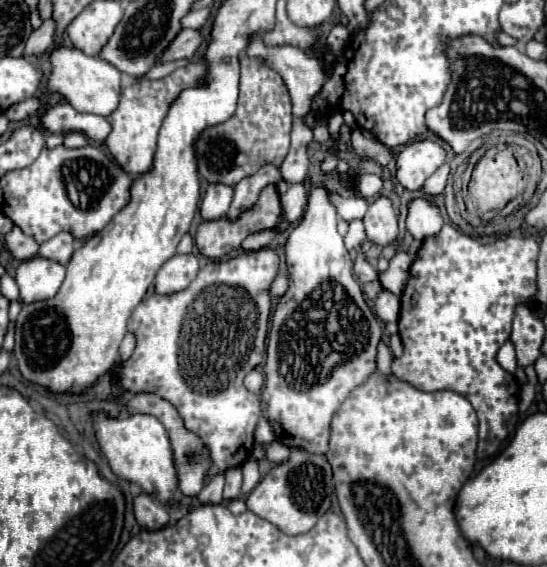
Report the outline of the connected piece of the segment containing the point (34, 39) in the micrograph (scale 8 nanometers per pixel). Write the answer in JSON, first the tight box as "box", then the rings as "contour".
{"box":[26,19,56,55],"contour":[[[52,19],[44,21],[40,29],[36,29],[30,39],[26,41],[26,53],[28,55],[40,55],[44,51],[48,51],[50,47],[54,47],[54,31],[56,31],[56,23]]]}

